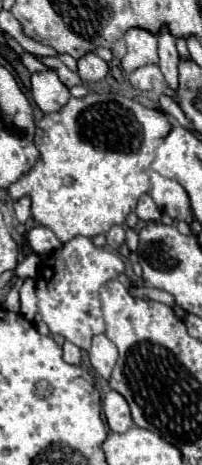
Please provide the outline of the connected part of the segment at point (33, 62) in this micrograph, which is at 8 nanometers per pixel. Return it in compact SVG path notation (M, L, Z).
M23 53L21 55L21 63L29 69L29 73L33 73L33 71L45 71L45 69L49 69L49 67L45 67L35 55L31 55L31 53Z

